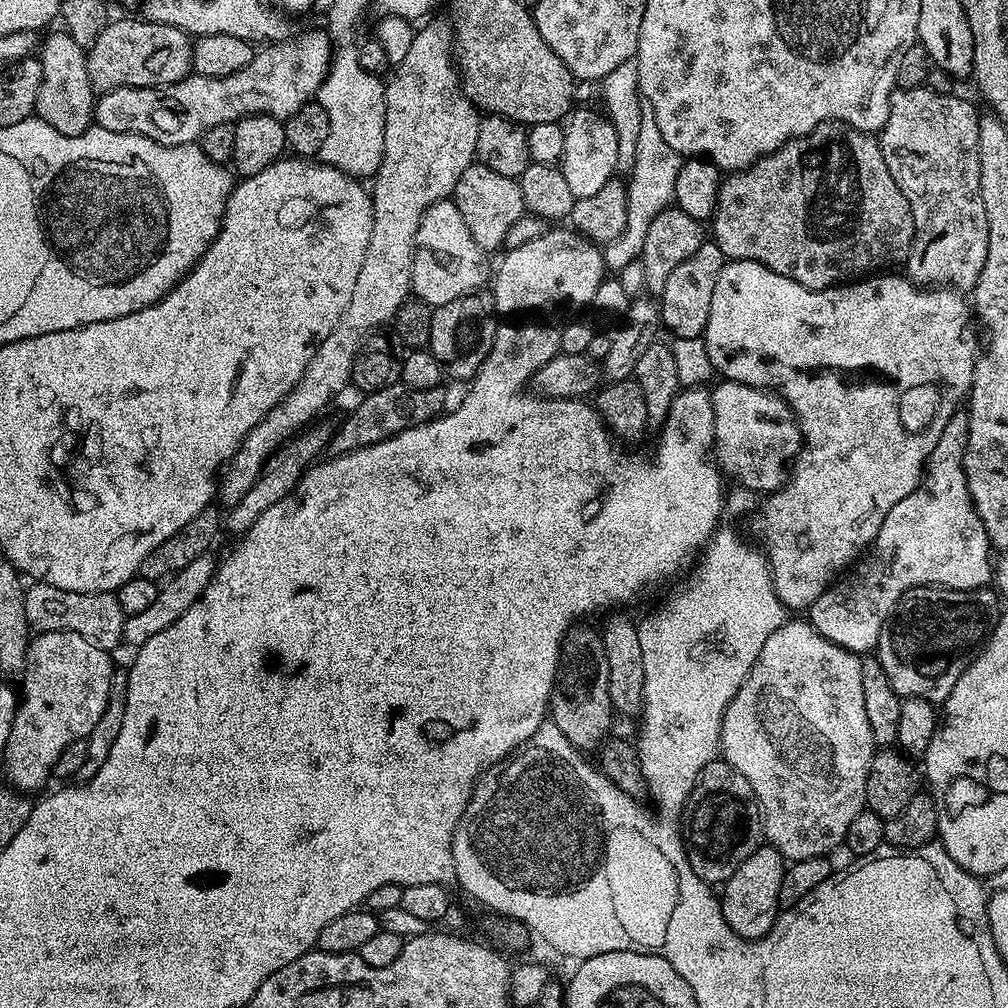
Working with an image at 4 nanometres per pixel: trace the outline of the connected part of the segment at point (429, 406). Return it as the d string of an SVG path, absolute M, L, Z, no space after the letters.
M401 382L386 386L377 392L367 393L363 397L364 401L341 422L340 432L339 428L333 431L332 439L328 441L327 451L332 454L353 452L396 436L413 424L427 424L429 420L436 419L445 411L444 391L443 387L426 390L408 388Z

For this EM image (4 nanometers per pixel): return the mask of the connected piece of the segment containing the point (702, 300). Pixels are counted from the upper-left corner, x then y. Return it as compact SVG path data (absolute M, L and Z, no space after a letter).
M715 242L701 244L698 251L690 254L680 264L667 269L664 289L658 295L660 319L665 329L669 328L680 340L699 341L706 330L710 318L710 298L714 298L714 286L720 277L720 268L726 263Z

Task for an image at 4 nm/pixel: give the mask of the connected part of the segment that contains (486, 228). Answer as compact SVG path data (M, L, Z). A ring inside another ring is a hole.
M473 162L466 170L462 170L462 178L458 178L456 183L454 203L458 214L462 214L462 219L466 221L470 234L474 234L474 244L486 254L492 254L495 248L503 249L505 247L510 234L510 226L514 226L514 222L518 222L518 218L525 215L526 212L519 179L515 176L498 174L498 170L490 170L490 166L479 162Z

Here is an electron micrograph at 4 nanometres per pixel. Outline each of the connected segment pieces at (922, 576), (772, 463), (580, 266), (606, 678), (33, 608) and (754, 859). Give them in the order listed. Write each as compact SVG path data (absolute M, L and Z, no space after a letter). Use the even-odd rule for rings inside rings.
M957 410L946 422L946 430L942 430L934 450L929 454L926 471L916 489L906 494L906 498L902 498L902 502L898 502L892 507L890 514L886 514L875 540L870 545L870 551L859 561L860 568L853 567L845 571L839 579L829 584L828 589L807 609L807 619L814 626L814 630L822 634L822 638L857 654L871 653L902 594L906 594L911 588L937 584L940 588L957 588L963 592L971 592L983 589L987 585L984 583L993 579L994 556L992 560L993 553L990 551L988 535L972 505L964 473L964 450L967 447L968 417L963 411Z
M721 379L717 388L711 389L714 406L714 460L721 473L728 476L741 488L749 488L757 494L771 494L784 487L790 469L800 455L802 437L800 423L792 413L792 407L786 403L779 391L755 388L737 380Z
M549 230L537 240L526 242L526 246L518 246L511 249L508 257L500 264L500 269L495 269L494 284L496 280L496 292L494 299L496 310L499 312L512 312L512 308L536 308L536 304L552 304L552 300L572 300L581 309L592 304L594 294L598 286L605 280L604 256L599 252L593 241L585 238L575 230L568 232L555 232Z
M573 627L564 638L562 671L552 687L550 720L579 752L588 754L591 748L599 749L605 743L607 732L612 728L614 709L610 702L610 670L601 633L580 627Z
M32 582L25 587L24 601L26 602L28 627L33 633L73 632L82 634L86 642L94 642L94 646L98 646L107 653L111 653L112 648L121 647L126 617L118 598L113 593L58 590L58 586Z
M762 846L722 886L720 909L734 934L743 940L763 940L776 925L786 861L778 849Z

